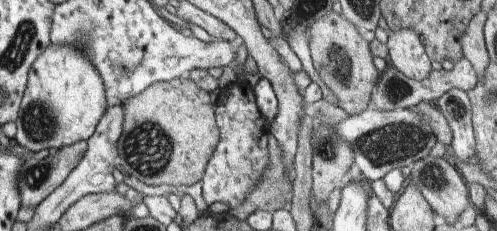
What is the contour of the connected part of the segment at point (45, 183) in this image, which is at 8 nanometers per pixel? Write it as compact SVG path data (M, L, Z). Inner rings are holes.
M86 140L59 149L55 156L43 160L25 160L16 176L20 207L37 207L54 192L77 167L87 151Z

